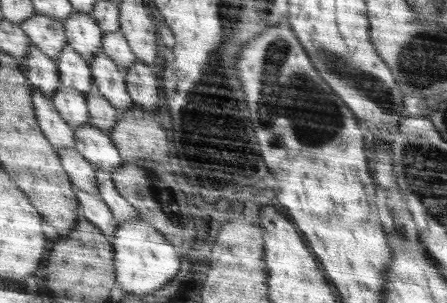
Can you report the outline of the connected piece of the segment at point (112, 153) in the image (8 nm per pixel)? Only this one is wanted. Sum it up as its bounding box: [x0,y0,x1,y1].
[76,122,125,172]

